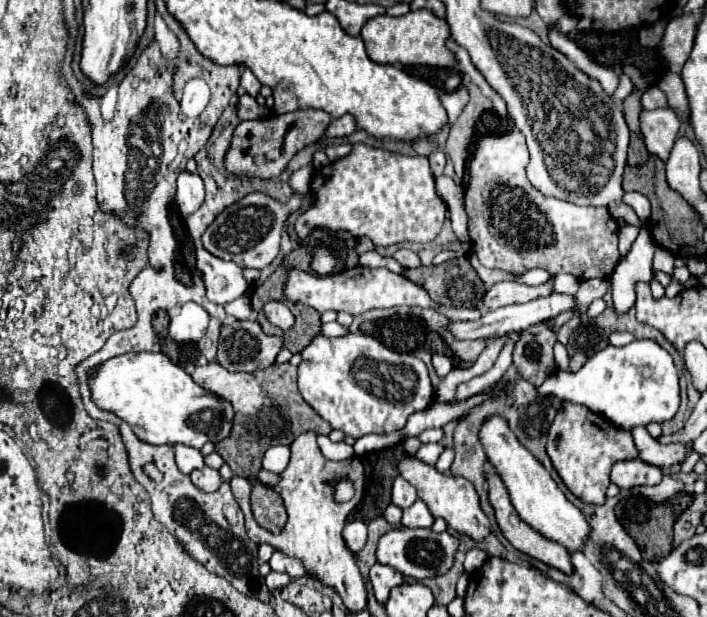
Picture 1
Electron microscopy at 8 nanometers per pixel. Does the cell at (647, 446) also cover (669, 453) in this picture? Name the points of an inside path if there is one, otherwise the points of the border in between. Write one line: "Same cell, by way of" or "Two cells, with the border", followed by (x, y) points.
Same cell, by way of (656, 455)

